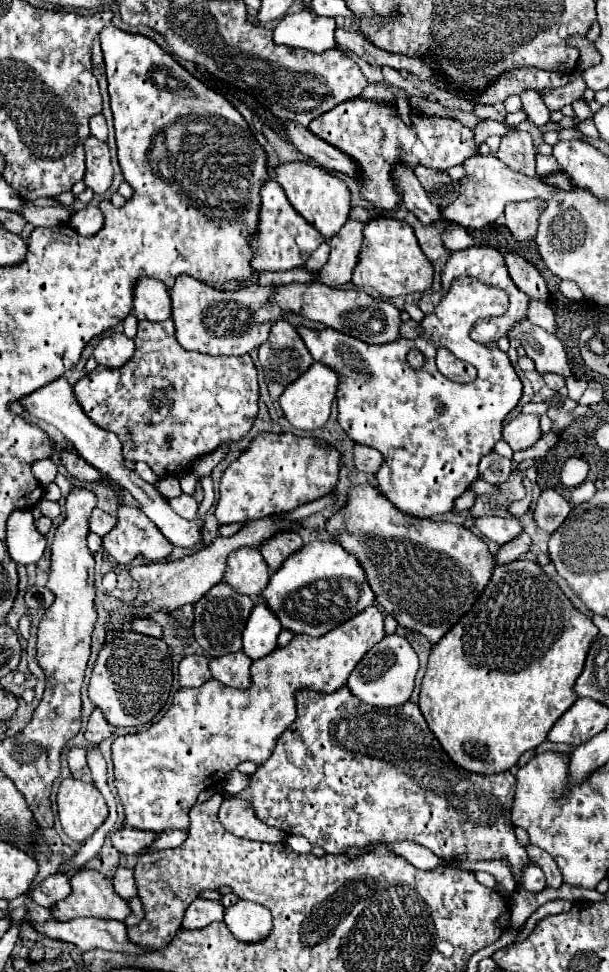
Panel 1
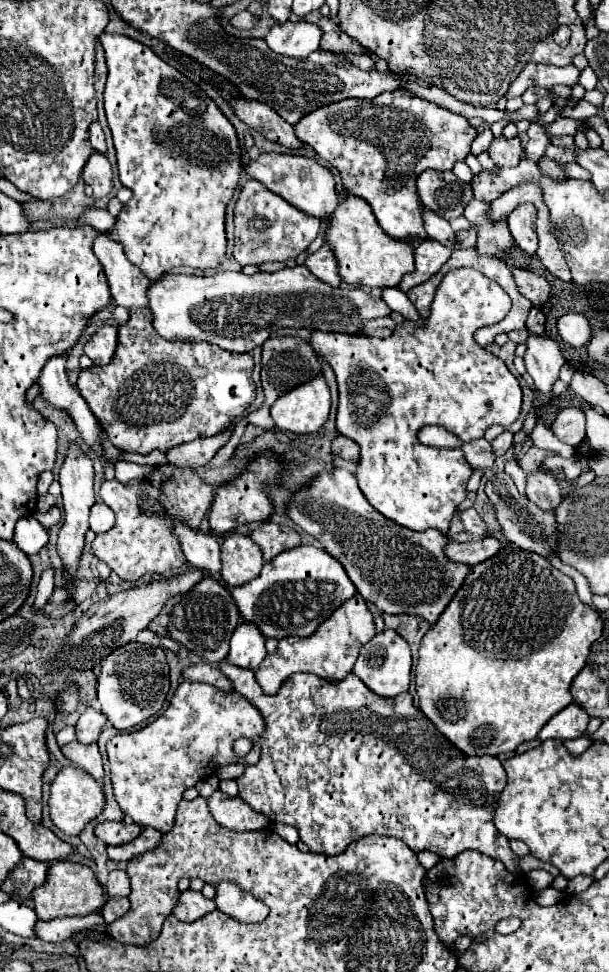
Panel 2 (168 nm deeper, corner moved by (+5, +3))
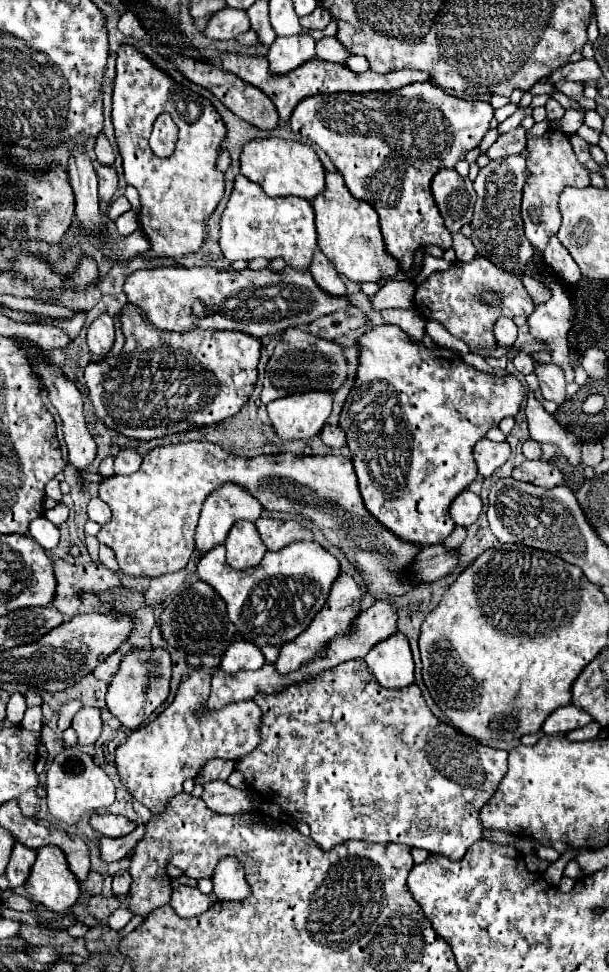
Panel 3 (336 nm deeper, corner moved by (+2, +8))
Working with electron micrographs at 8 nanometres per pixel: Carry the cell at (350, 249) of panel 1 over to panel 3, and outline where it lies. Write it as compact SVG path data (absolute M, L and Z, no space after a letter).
M315 249L315 253L313 253L309 271L321 289L325 289L327 293L333 293L333 295L345 295L345 283L341 281L335 267L329 263L329 259L319 249Z

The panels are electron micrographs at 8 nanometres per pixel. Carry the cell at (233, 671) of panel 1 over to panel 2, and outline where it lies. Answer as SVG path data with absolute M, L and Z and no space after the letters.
M222 660L218 664L218 668L232 680L234 690L238 690L244 698L248 698L262 714L264 718L264 732L262 732L262 740L260 740L260 760L254 766L246 766L244 774L240 778L236 778L238 782L238 796L244 798L252 808L256 808L256 812L262 812L264 816L268 816L272 822L284 822L290 824L298 830L300 840L310 848L310 852L314 854L326 854L326 856L336 856L340 852L346 850L346 846L354 840L360 840L364 836L370 834L382 834L382 836L394 836L400 838L402 842L406 842L414 852L424 852L430 850L434 854L438 854L440 858L454 858L464 850L478 850L486 856L492 856L494 860L500 860L506 864L508 870L518 872L518 856L510 850L508 838L504 834L500 834L492 822L494 818L494 808L496 808L496 800L500 796L500 792L506 786L506 772L500 764L500 760L496 760L494 756L464 756L444 734L440 734L436 730L436 726L414 706L410 692L406 694L398 694L394 698L384 698L384 696L374 696L374 692L370 692L370 688L366 688L366 684L362 684L362 680L358 680L358 676L354 676L354 672L350 672L346 678L342 680L322 680L314 674L294 674L288 676L286 682L282 684L282 688L278 690L278 694L268 696L260 690L254 674L250 670L238 668L228 664L226 660Z

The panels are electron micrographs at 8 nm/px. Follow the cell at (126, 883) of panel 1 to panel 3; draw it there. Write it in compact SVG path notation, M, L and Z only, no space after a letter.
M117 871L113 875L113 893L115 895L127 895L129 893L129 885L131 885L131 875L129 871Z

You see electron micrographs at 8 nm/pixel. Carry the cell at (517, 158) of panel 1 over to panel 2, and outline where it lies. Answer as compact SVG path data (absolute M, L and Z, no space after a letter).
M494 138L490 148L488 148L488 156L494 160L496 166L518 166L520 162L520 152L522 152L522 142L520 138Z

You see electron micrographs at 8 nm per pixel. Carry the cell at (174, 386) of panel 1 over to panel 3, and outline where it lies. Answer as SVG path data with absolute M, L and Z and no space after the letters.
M125 303L119 313L125 345L117 357L101 363L89 363L85 367L85 385L95 407L95 415L113 431L141 441L175 435L207 425L221 423L241 411L253 393L257 381L257 363L261 353L261 341L251 335L237 335L237 331L209 331L193 329L185 333L161 331L153 327L141 309L133 303Z

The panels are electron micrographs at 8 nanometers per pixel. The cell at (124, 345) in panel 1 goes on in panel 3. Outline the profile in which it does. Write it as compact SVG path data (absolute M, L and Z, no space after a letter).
M101 315L97 317L89 329L87 329L87 345L89 351L95 355L107 355L109 349L113 347L115 341L115 327L113 327L113 319L109 315Z

